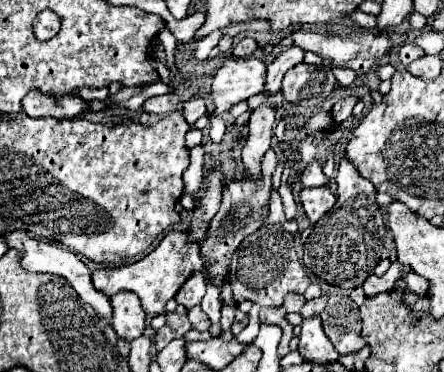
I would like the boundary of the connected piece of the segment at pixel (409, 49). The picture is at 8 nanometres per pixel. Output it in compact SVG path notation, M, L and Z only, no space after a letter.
M405 44L405 46L401 46L401 50L399 50L399 60L403 62L403 66L409 66L413 60L423 58L423 56L425 56L423 48L419 48L419 46L415 46L415 44Z

